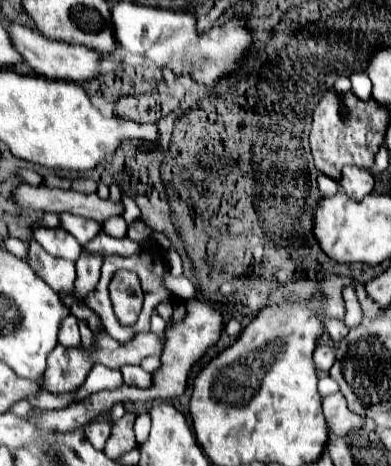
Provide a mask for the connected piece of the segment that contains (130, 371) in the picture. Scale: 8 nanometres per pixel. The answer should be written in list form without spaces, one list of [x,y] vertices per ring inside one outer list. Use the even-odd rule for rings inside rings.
[[[123,365],[121,367],[123,373],[123,383],[129,387],[139,387],[139,389],[149,389],[153,385],[153,377],[151,373],[147,373],[143,367],[139,365]]]

